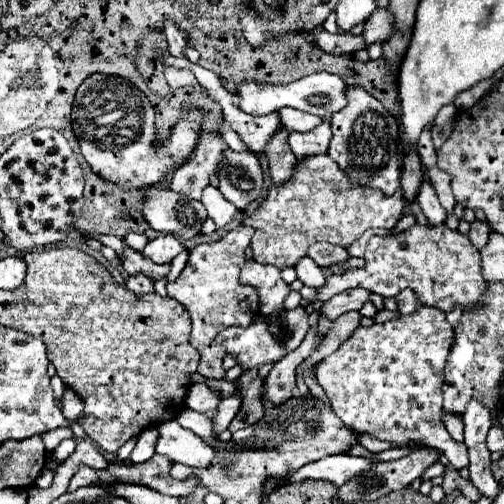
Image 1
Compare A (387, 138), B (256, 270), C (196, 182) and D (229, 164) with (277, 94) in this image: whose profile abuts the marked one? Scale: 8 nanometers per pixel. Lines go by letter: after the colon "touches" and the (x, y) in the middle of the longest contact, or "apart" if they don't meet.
A: touches (344, 106)
B: apart
C: apart
D: apart

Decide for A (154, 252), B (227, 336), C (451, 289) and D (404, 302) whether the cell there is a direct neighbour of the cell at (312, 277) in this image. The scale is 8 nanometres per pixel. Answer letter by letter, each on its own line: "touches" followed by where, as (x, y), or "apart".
A: apart
B: apart
C: touches (325, 281)
D: apart

